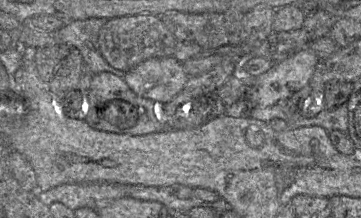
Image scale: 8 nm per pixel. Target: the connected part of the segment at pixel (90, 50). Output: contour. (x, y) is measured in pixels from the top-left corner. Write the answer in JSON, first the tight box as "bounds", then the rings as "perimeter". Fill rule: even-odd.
{"bounds":[55,18,125,77],"perimeter":[[[89,18],[66,22],[55,32],[55,42],[76,47],[94,74],[110,72],[118,77],[125,76],[124,71],[110,66],[101,54],[98,38],[102,26],[108,18]]]}

